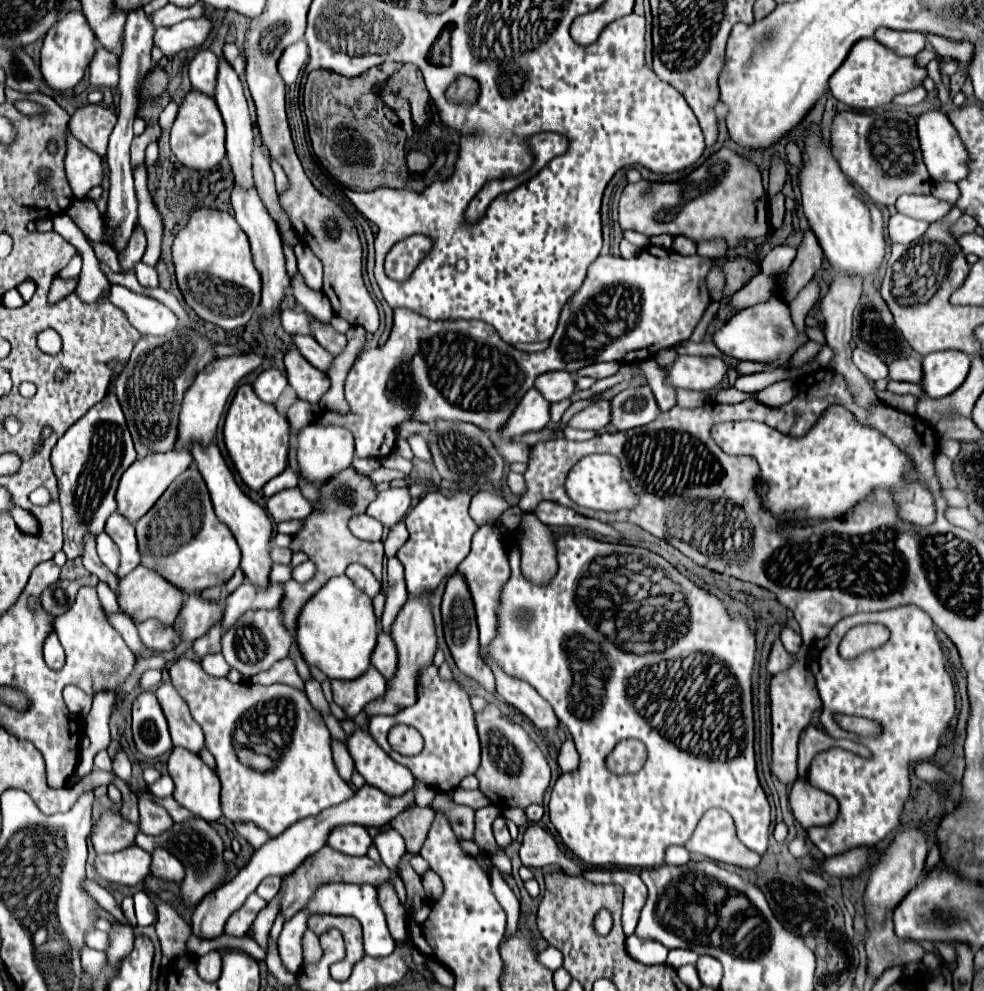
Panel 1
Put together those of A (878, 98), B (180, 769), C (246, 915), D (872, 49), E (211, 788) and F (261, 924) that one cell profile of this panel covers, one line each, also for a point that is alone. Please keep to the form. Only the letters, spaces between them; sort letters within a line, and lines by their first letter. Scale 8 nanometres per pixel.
A D
B E
C
F

